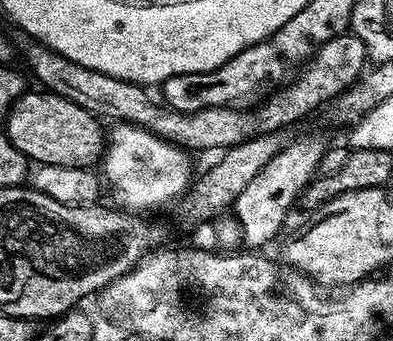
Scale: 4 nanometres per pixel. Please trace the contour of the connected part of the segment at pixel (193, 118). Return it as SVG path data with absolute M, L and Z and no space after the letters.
M345 32L334 36L334 40L317 48L299 73L287 84L273 89L276 91L253 114L243 114L240 111L243 109L230 106L215 106L187 114L165 106L157 99L156 103L148 95L151 93L137 82L118 80L114 76L106 76L102 72L82 68L82 64L74 64L74 60L66 60L66 56L54 52L48 46L43 46L35 38L24 36L21 39L21 42L18 42L18 50L22 55L22 62L24 58L25 64L32 69L33 76L44 85L41 87L45 91L86 108L101 120L112 118L113 123L129 122L132 126L149 130L151 134L165 138L167 142L173 142L174 145L189 152L195 150L223 152L229 146L236 146L239 142L253 137L257 132L270 134L283 131L283 126L306 117L311 110L316 110L319 106L327 107L329 103L339 98L349 86L353 86L361 74L365 73L370 62L368 50L359 36Z

